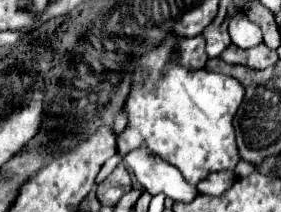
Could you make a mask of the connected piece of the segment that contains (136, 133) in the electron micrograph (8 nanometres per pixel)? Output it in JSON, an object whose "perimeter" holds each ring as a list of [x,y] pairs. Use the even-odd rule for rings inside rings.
{"perimeter":[[[168,37],[142,57],[126,99],[128,125],[124,133],[116,137],[117,149],[118,155],[124,157],[134,147],[140,147],[140,143],[148,143],[156,155],[168,159],[168,163],[178,167],[184,179],[196,187],[208,173],[222,169],[232,171],[240,161],[230,121],[244,99],[244,87],[234,77],[208,73],[206,69],[188,71],[174,63],[172,45],[176,41],[176,37]],[[164,67],[166,75],[160,73]]]}

